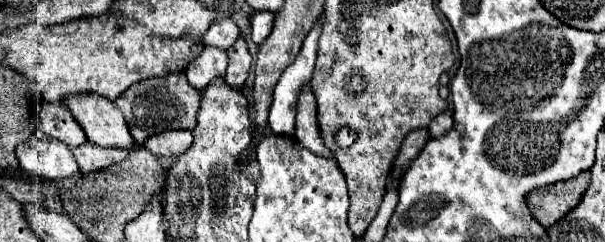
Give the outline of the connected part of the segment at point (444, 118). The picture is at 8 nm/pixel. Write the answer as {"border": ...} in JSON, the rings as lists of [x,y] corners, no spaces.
{"border":[[[444,111],[444,113],[440,113],[440,115],[436,115],[436,117],[432,119],[428,131],[430,131],[432,137],[440,137],[440,135],[446,135],[446,133],[452,129],[452,125],[454,125],[452,113],[450,113],[450,111]]]}

